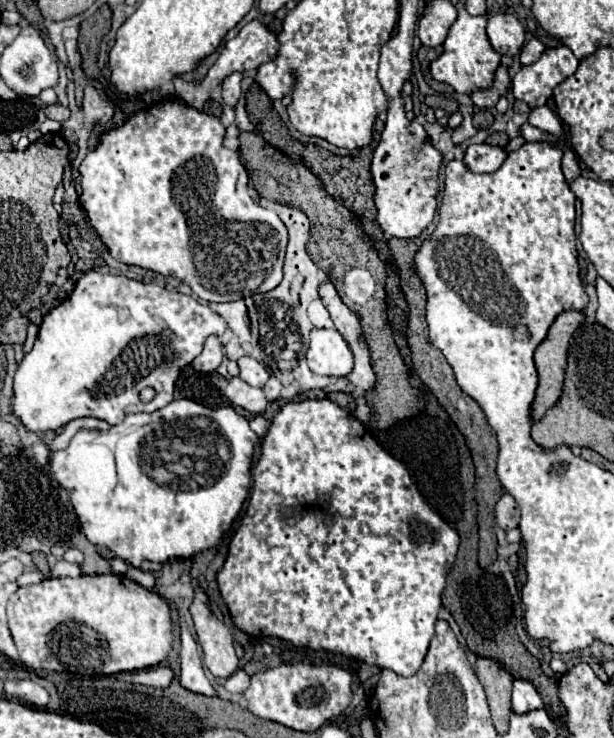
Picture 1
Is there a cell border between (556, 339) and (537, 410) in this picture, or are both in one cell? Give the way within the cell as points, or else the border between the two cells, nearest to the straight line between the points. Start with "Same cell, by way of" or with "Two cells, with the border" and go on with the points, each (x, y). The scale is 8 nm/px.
Same cell, by way of (554, 375)

